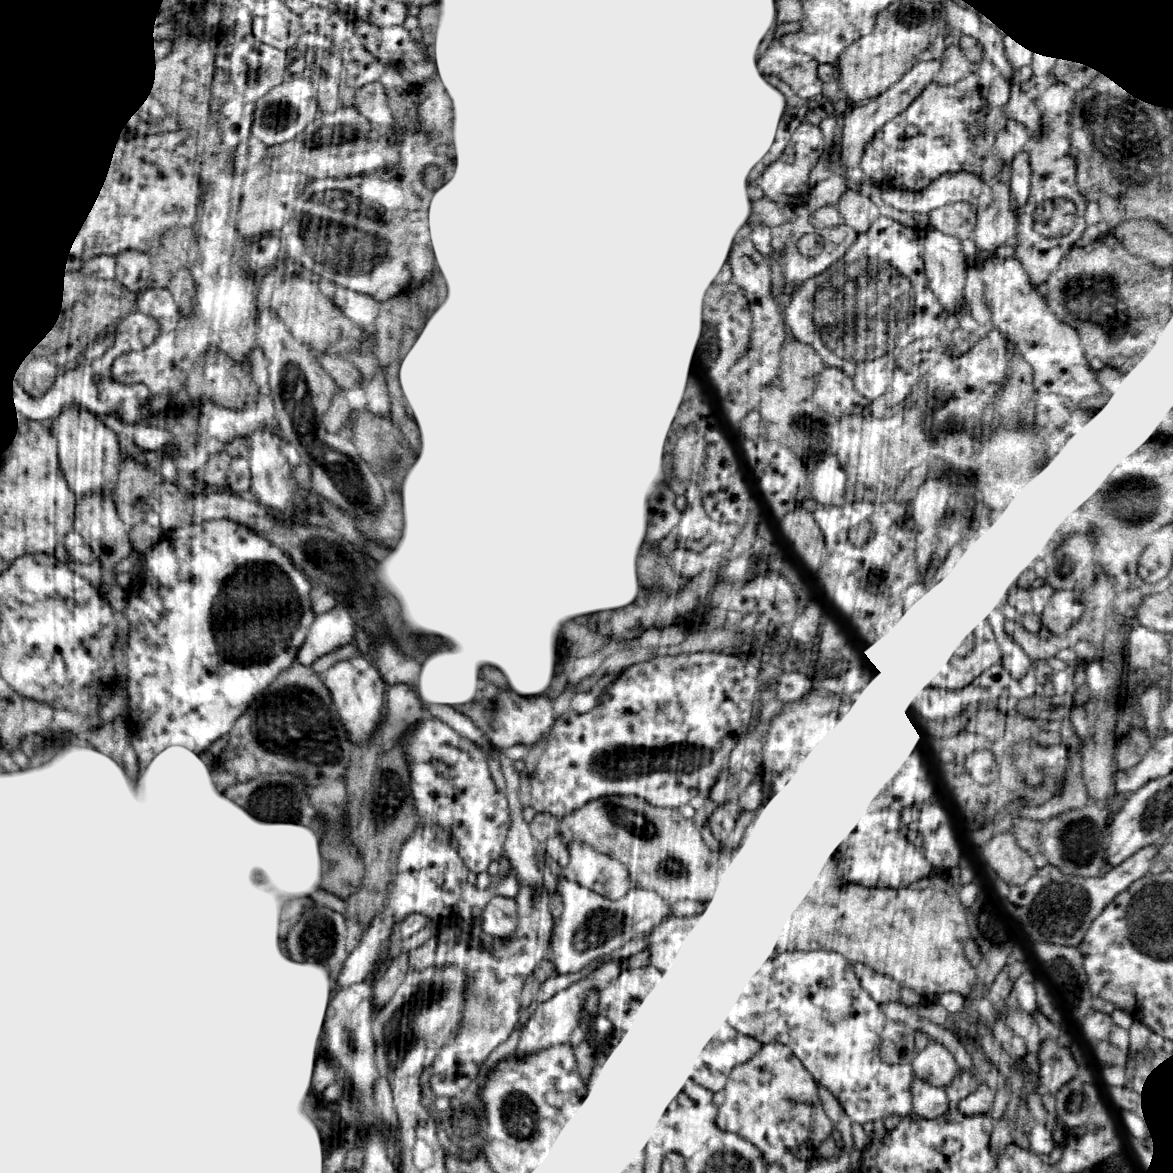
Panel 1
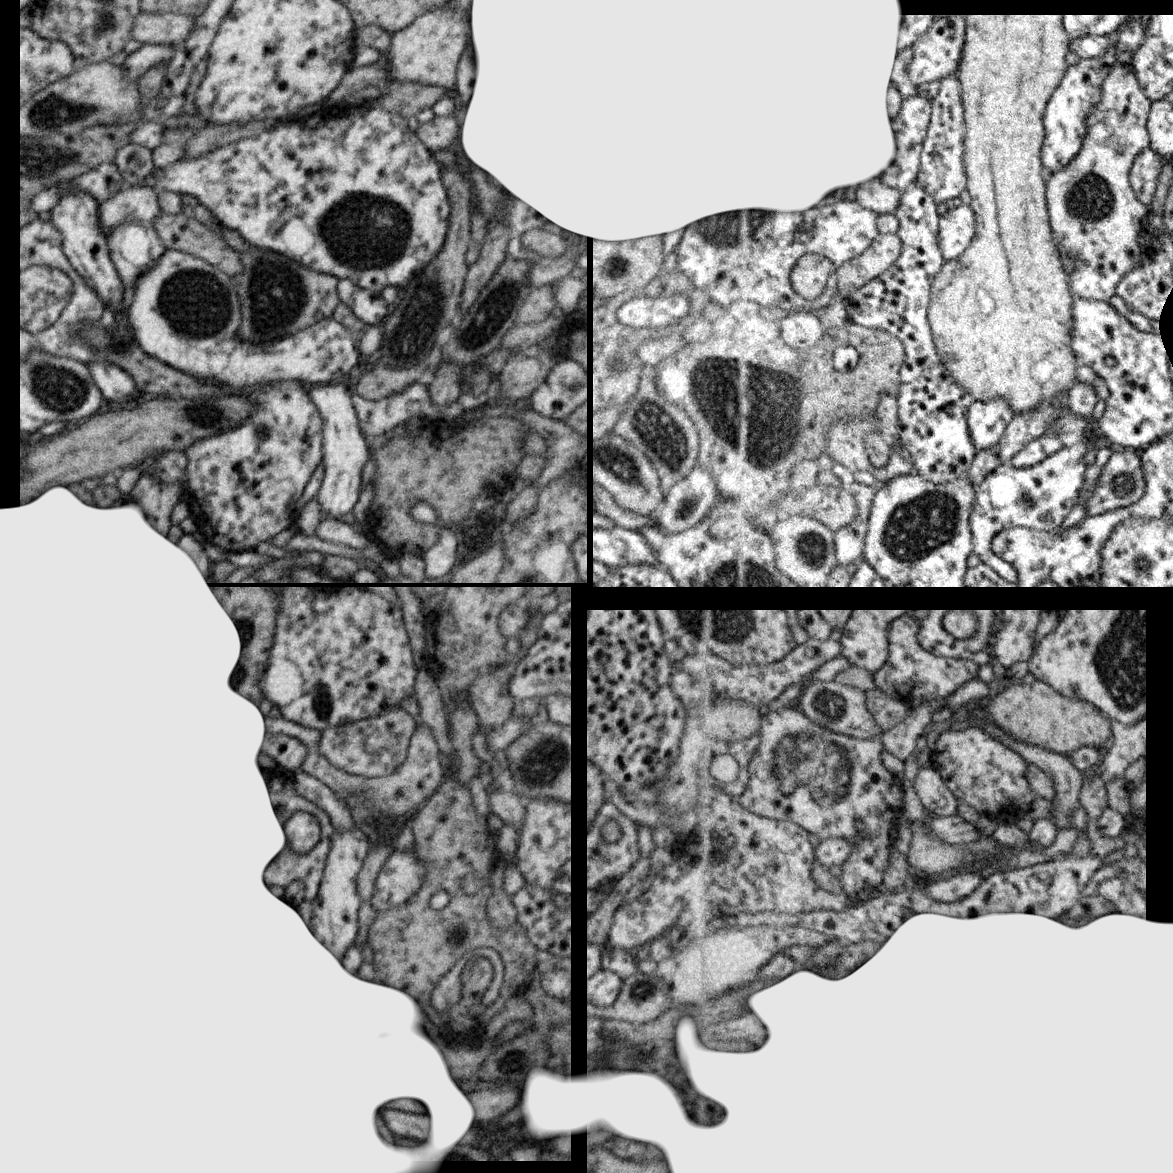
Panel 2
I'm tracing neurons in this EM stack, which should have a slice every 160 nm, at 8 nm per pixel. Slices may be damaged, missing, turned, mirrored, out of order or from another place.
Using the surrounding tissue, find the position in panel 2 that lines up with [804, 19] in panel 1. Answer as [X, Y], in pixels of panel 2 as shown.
[1064, 635]

